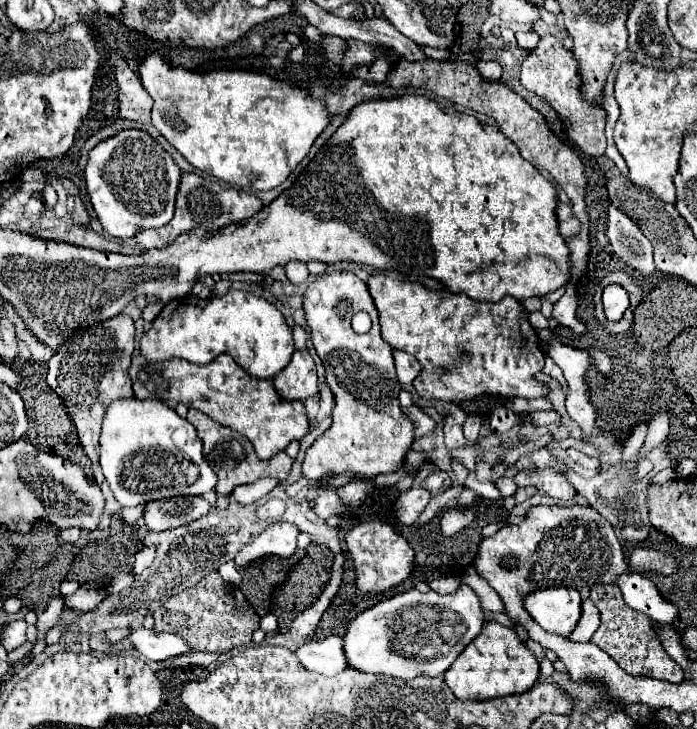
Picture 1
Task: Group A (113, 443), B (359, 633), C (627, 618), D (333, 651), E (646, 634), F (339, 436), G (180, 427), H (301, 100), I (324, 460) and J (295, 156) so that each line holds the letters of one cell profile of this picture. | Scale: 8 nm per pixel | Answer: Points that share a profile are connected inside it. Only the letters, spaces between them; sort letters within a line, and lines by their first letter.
A G
B
C E
D
F I
H J

